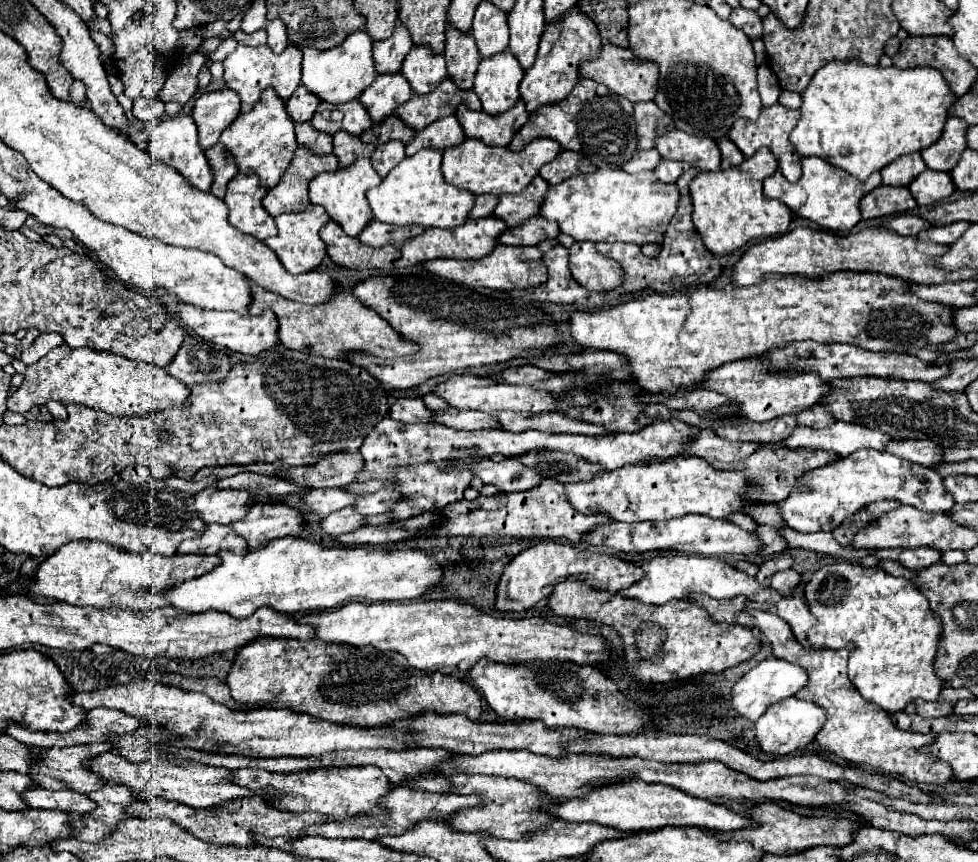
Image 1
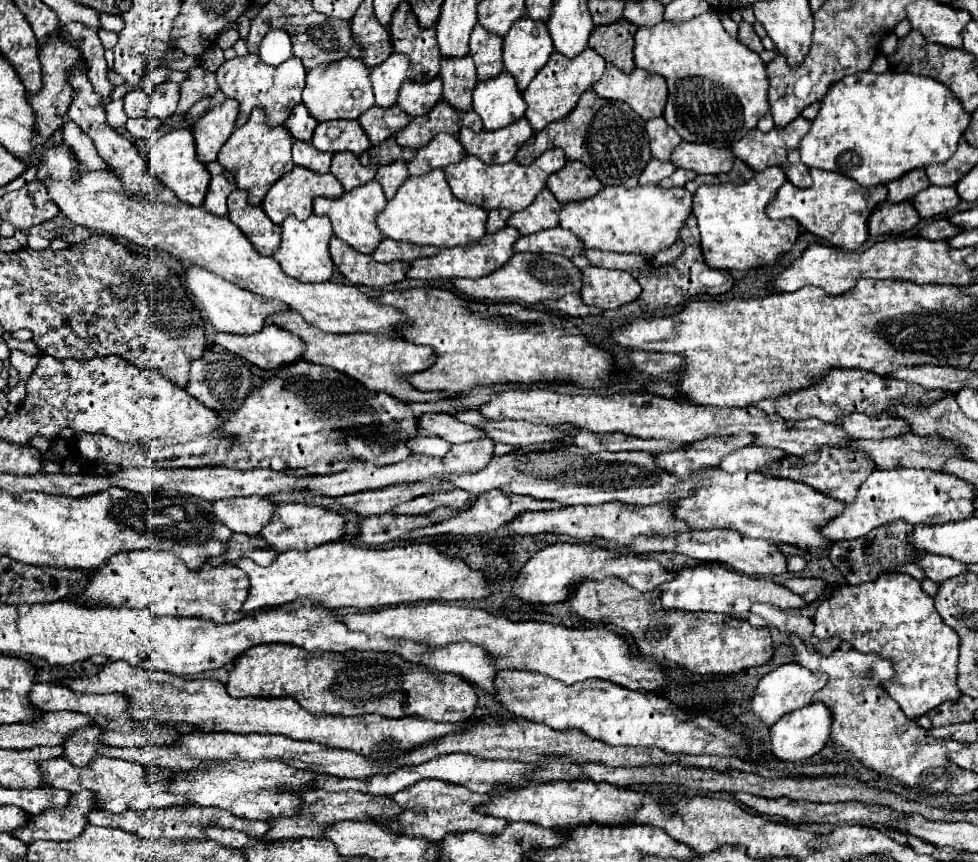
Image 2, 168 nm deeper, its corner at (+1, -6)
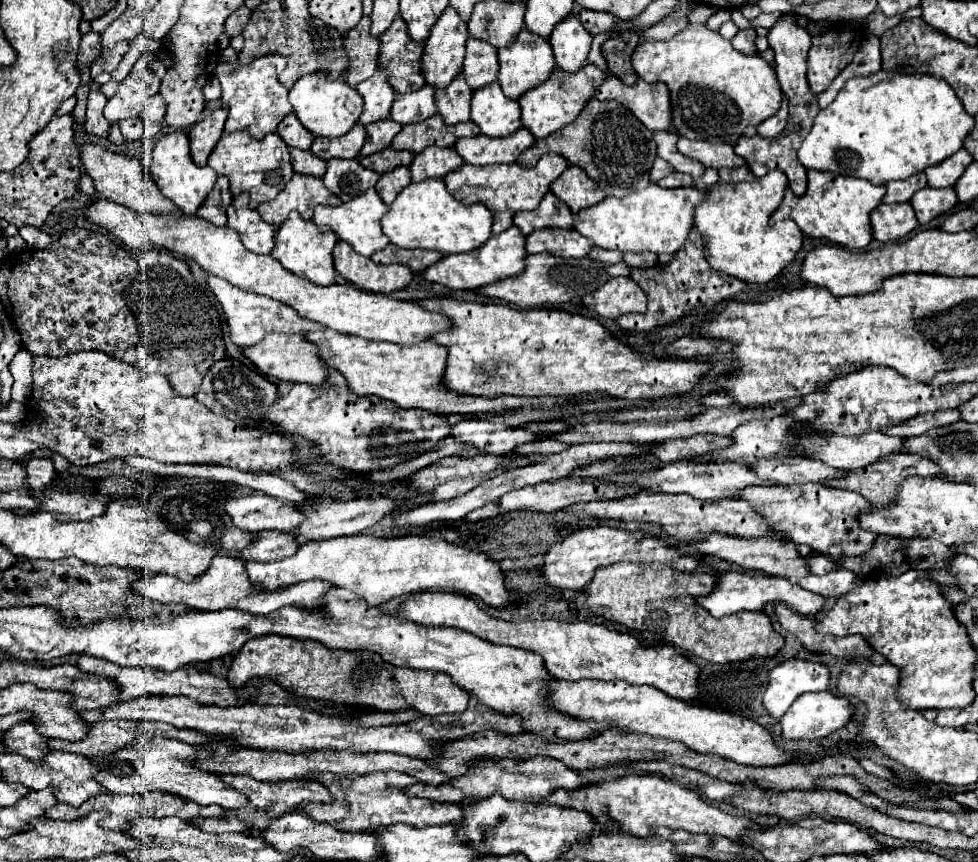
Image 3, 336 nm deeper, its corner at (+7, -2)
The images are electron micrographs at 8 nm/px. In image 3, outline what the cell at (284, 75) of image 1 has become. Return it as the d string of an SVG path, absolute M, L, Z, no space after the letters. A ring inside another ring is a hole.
M269 53L255 57L251 63L219 63L215 77L221 83L221 101L229 107L229 117L225 121L225 131L249 129L255 139L263 139L267 133L273 133L281 119L293 111L287 95L289 89L279 81L281 71L287 67L287 57L279 53Z

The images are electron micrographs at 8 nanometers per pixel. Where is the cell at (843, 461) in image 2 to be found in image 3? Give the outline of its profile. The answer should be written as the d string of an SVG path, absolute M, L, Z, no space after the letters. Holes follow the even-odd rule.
M893 453L887 457L881 457L879 461L875 461L875 465L867 465L865 469L855 469L855 471L845 471L843 477L839 479L827 479L823 481L829 487L835 489L849 489L849 491L857 491L859 495L863 495L869 503L875 503L877 507L887 505L887 501L893 501L897 485L911 477L911 475L919 475L919 477L945 477L939 469L937 463L929 461L927 457L919 457L919 455L907 455L907 453Z

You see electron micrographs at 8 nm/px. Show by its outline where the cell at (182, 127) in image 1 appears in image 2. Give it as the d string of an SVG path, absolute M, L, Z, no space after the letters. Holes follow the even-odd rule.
M173 129L167 135L163 135L149 150L147 163L149 173L157 177L163 185L167 185L181 201L185 201L187 205L195 205L195 207L203 205L211 175L205 169L205 165L201 165L195 157L195 141L189 129Z

